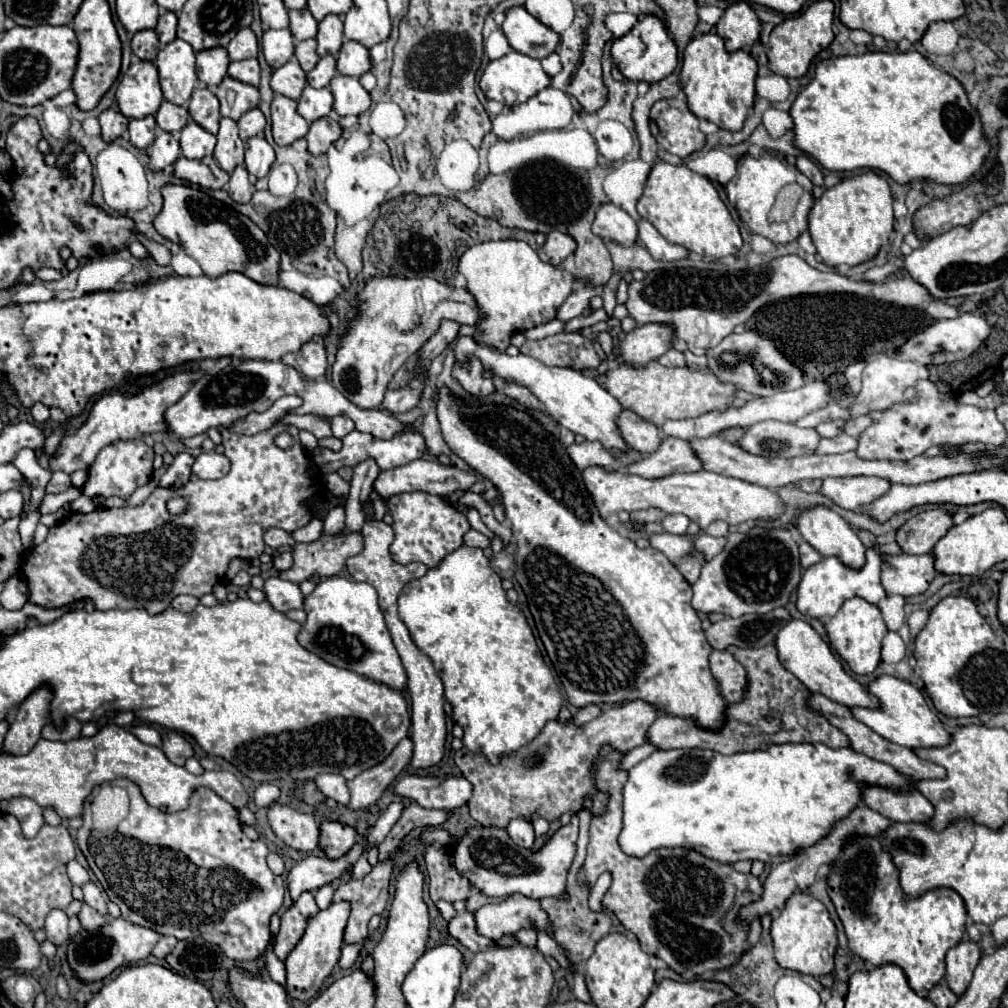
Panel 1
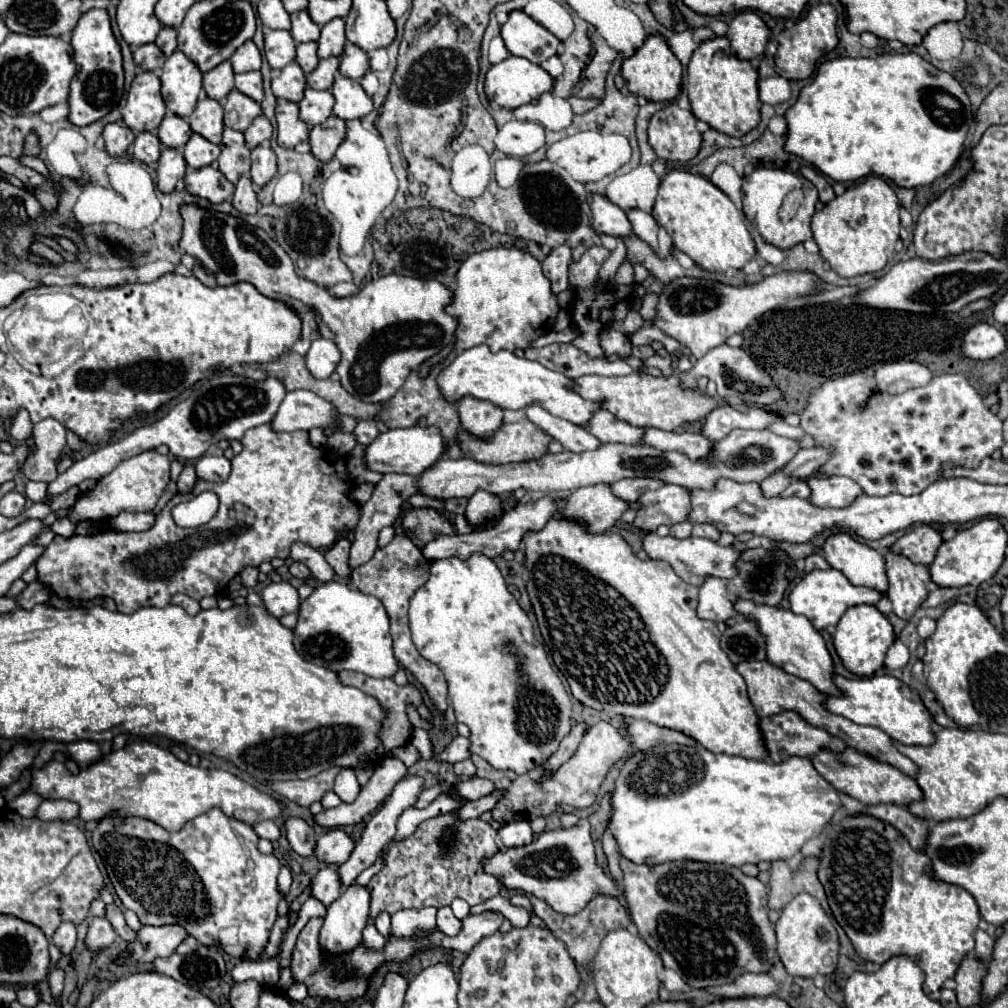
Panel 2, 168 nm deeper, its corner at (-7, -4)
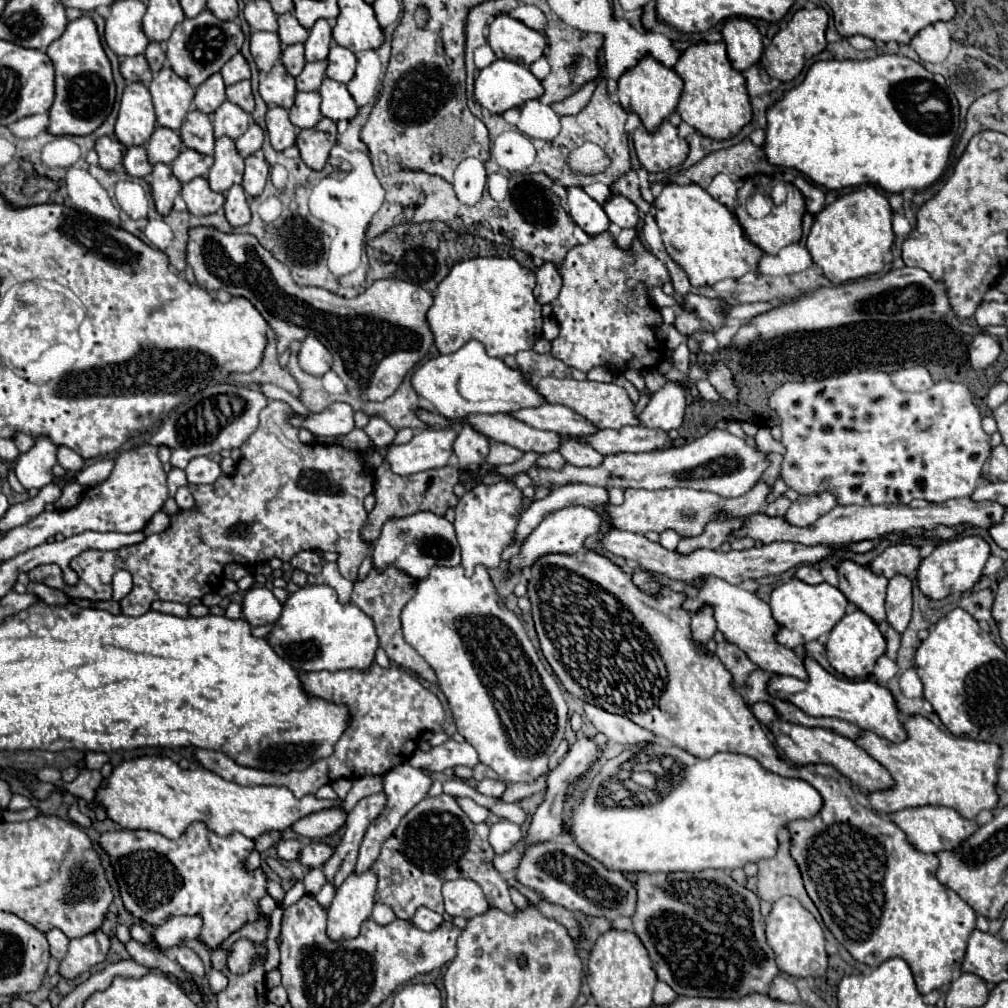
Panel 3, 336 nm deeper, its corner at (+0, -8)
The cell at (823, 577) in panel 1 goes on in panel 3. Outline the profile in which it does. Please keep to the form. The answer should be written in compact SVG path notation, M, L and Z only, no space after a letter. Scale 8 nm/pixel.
M793 578L793 580L777 586L771 592L769 606L771 606L773 618L775 618L777 626L779 626L779 630L775 632L775 640L779 644L791 648L791 650L801 652L807 642L817 640L819 636L829 634L833 630L833 626L843 618L847 604L849 602L841 594L841 590L827 584L827 582L811 586L811 584L805 584L805 582L797 580L797 578Z

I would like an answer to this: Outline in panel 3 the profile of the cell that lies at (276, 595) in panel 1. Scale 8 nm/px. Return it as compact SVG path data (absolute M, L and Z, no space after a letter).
M251 588L243 598L243 618L251 626L271 624L279 618L281 604L267 588Z

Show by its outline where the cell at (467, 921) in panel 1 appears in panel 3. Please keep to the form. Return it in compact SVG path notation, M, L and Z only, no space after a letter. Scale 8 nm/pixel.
M417 908L417 912L415 912L415 916L411 918L411 922L413 922L417 928L421 928L421 930L431 932L431 930L435 930L435 928L443 922L443 916L437 914L437 912L433 912L433 910L429 910L429 908Z

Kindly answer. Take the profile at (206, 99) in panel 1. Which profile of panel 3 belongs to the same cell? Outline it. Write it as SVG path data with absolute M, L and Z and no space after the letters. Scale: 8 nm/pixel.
M199 110L189 112L179 134L187 148L191 148L199 154L205 154L205 156L213 154L215 138L213 138L213 126L211 126L211 120L207 114L203 114Z

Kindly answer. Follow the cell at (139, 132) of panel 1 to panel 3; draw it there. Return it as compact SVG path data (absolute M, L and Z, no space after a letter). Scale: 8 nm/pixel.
M133 146L127 150L123 158L123 168L133 178L147 178L151 174L151 164L147 160L147 152L143 146Z

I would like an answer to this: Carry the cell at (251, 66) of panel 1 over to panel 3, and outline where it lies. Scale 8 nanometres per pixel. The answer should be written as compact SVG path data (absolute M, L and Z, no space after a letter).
M241 80L233 86L227 86L227 100L237 104L239 108L243 108L245 112L253 112L255 102L253 102L253 94L251 94L251 82L249 80Z

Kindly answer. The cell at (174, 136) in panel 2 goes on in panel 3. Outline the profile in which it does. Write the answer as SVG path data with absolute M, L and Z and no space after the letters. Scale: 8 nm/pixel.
M159 126L149 144L147 144L147 156L149 156L149 164L171 164L179 152L183 150L183 142L177 136L177 132Z

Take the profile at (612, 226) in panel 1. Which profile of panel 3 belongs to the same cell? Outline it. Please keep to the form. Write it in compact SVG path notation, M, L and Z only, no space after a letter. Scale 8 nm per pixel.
M567 188L567 204L569 204L569 216L585 234L595 236L609 228L609 218L605 210L581 188Z

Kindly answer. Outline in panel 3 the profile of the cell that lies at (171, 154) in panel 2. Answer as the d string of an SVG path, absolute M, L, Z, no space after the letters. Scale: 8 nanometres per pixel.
M155 164L149 186L151 186L151 196L155 200L157 212L161 216L167 216L173 208L175 198L181 192L181 182L173 176L173 172L167 164Z

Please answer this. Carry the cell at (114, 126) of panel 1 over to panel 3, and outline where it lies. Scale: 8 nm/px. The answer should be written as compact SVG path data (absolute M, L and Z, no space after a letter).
M103 136L95 144L95 152L99 154L99 166L105 168L105 170L117 170L119 164L123 162L125 150L127 148L111 136Z

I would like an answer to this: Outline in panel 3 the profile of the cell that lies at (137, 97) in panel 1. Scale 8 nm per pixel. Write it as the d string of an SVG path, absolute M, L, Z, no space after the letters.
M141 82L127 84L115 124L115 136L125 146L145 146L155 130L155 110Z

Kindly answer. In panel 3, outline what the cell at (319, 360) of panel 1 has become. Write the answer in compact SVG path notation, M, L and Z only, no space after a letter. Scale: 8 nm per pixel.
M307 336L303 340L303 346L299 350L299 366L313 374L313 376L323 376L329 368L331 368L331 354L329 350L315 338L315 336Z

